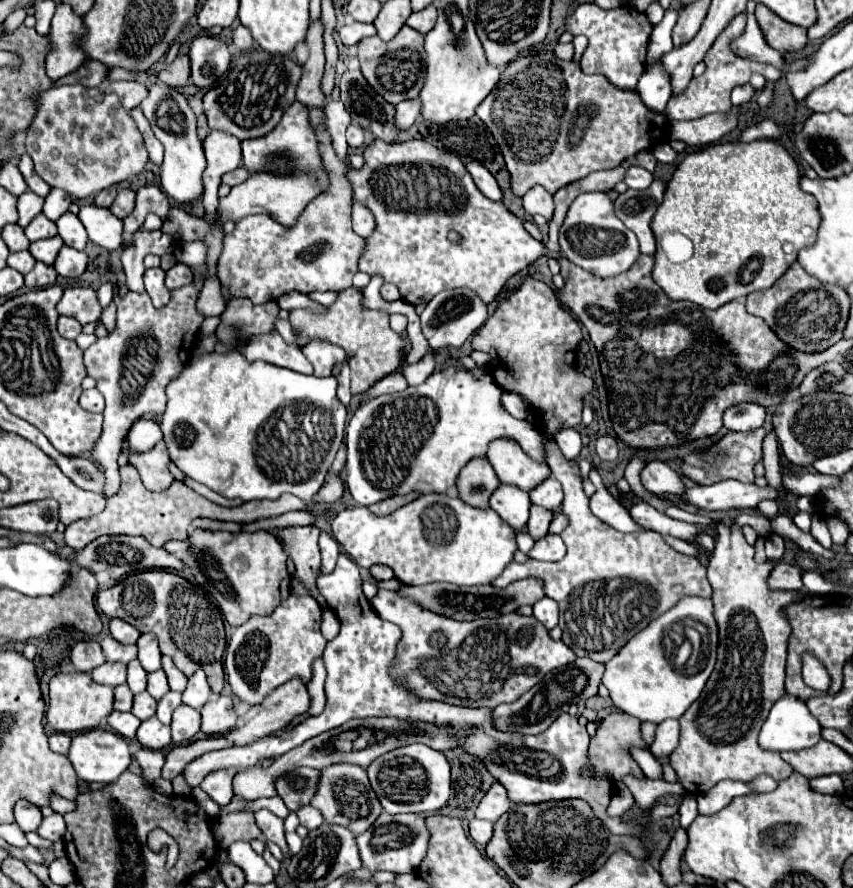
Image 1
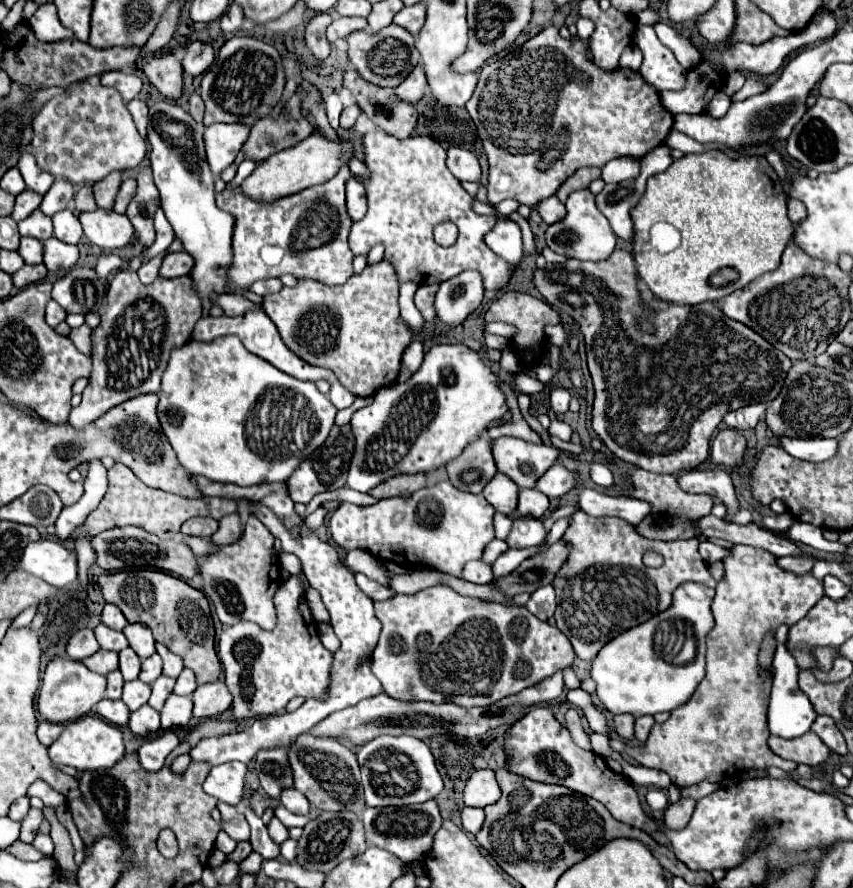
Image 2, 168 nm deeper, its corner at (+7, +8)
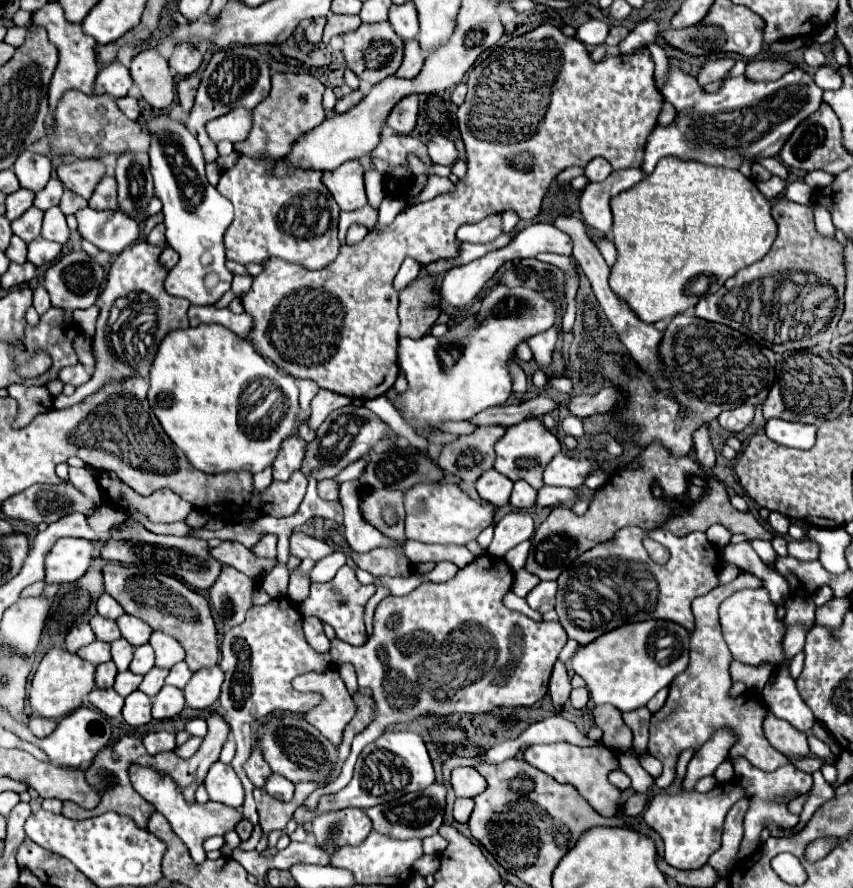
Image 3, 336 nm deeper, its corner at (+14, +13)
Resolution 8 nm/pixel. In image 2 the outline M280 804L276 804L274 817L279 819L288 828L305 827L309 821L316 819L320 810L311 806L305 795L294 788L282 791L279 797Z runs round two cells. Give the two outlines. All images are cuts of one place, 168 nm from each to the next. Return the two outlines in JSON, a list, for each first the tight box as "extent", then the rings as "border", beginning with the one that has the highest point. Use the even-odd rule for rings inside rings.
[{"extent":[278,788,313,815],"border":[[[287,788],[282,791],[278,800],[280,804],[283,804],[288,811],[295,815],[308,815],[313,808],[305,795],[302,795],[300,791],[296,791],[294,788]]]},{"extent":[273,804,320,828],"border":[[[276,804],[275,808],[273,809],[275,813],[274,817],[279,819],[279,821],[284,823],[284,825],[288,828],[305,827],[307,826],[307,823],[309,823],[309,821],[312,821],[312,819],[316,819],[320,814],[320,810],[314,807],[308,815],[295,815],[291,813],[291,811],[288,811],[288,809],[286,809],[283,804]]]}]

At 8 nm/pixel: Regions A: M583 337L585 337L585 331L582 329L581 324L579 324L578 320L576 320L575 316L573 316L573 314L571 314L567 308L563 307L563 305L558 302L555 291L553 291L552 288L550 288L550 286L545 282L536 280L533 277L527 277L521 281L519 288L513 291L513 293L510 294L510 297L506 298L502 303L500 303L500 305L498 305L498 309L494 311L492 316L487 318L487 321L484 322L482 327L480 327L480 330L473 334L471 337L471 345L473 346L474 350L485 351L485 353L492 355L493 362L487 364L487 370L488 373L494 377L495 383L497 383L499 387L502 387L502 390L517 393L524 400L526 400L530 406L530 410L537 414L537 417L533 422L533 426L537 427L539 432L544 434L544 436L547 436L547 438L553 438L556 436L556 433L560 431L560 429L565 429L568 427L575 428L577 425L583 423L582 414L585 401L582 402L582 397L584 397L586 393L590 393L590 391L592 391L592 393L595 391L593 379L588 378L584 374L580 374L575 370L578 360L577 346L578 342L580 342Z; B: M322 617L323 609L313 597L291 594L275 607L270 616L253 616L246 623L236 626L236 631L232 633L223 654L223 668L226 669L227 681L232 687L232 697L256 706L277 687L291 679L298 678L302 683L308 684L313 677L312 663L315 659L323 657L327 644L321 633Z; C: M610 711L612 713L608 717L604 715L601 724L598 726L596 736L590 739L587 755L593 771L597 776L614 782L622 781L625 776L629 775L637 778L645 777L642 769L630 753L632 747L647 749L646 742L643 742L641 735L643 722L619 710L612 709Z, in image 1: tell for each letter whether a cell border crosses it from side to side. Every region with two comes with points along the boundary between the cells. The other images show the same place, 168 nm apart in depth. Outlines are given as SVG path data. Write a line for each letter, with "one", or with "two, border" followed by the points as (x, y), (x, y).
A: one
B: one
C: one

